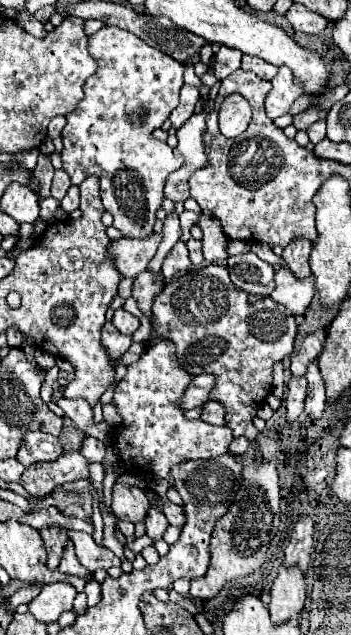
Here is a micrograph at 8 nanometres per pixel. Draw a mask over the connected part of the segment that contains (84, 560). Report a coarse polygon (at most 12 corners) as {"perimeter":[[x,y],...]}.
{"perimeter":[[91,534],[71,536],[79,562],[87,570],[109,570],[121,564],[109,548]]}

